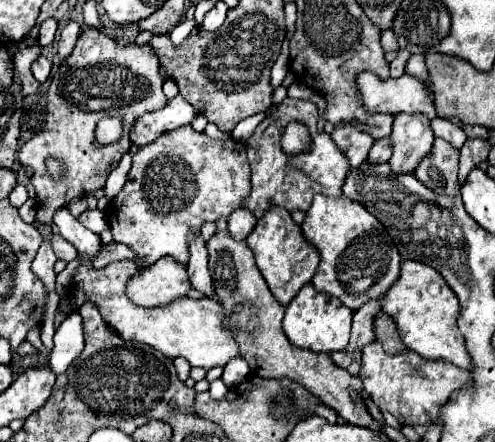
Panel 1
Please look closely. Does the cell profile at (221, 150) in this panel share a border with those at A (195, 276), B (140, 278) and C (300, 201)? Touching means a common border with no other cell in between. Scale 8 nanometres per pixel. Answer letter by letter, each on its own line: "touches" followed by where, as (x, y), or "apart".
A: touches (188, 246)
B: touches (164, 256)
C: touches (250, 174)

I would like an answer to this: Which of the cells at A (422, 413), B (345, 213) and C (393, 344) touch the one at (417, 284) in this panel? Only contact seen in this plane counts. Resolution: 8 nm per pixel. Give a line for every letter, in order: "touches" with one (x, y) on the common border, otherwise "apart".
A: touches (436, 359)
B: touches (395, 279)
C: touches (395, 326)

